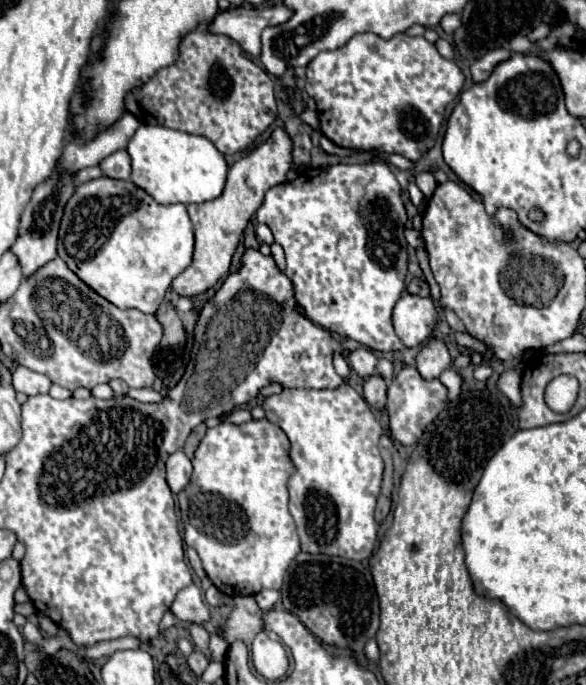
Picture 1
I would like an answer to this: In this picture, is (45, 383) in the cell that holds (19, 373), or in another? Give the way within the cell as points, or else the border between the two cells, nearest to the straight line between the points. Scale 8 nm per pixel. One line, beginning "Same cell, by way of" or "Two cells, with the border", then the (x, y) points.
Same cell, by way of (32, 383)

